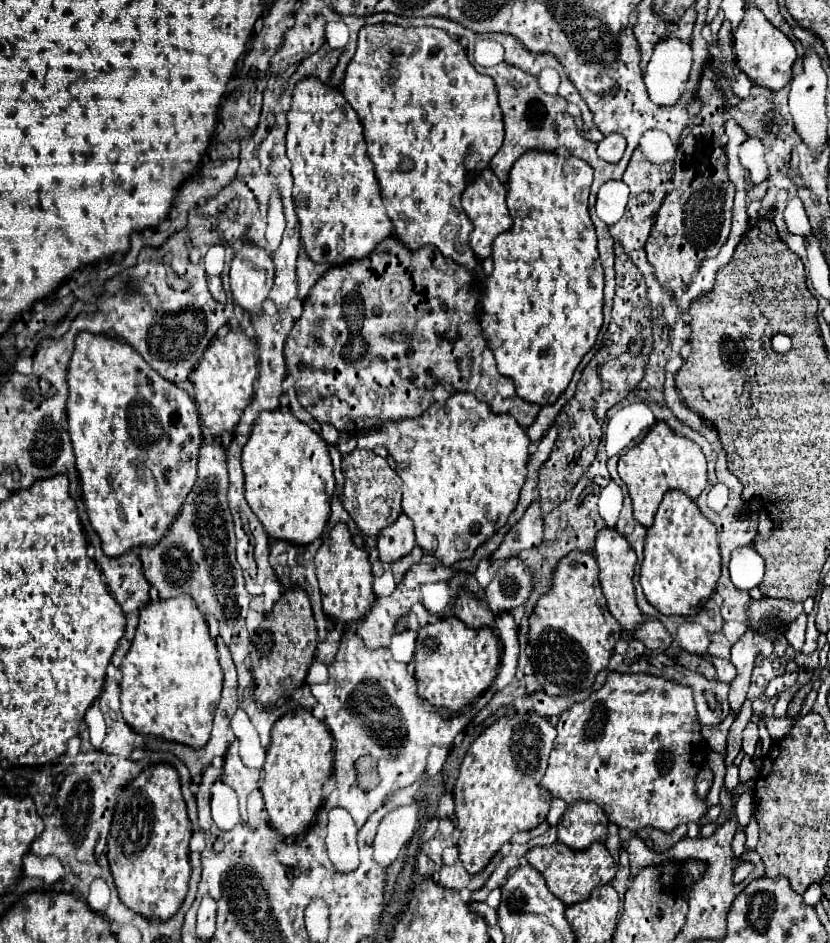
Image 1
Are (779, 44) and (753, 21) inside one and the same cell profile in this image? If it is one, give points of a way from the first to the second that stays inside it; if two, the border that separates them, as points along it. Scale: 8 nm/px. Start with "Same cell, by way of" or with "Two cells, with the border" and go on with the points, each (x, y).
Same cell, by way of (767, 32)

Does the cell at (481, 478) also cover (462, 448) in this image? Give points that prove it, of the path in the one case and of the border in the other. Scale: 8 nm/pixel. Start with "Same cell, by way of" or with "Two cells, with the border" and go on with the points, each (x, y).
Same cell, by way of (476, 461)

